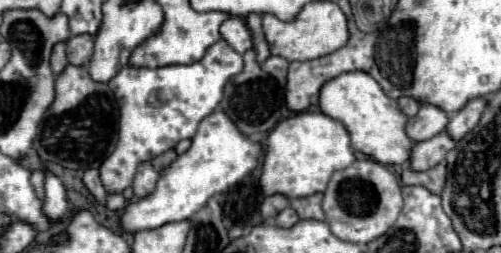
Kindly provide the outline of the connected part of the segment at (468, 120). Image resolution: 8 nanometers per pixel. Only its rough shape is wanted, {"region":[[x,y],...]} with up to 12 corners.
{"region":[[485,99],[469,101],[449,117],[445,133],[459,141],[477,123]]}

